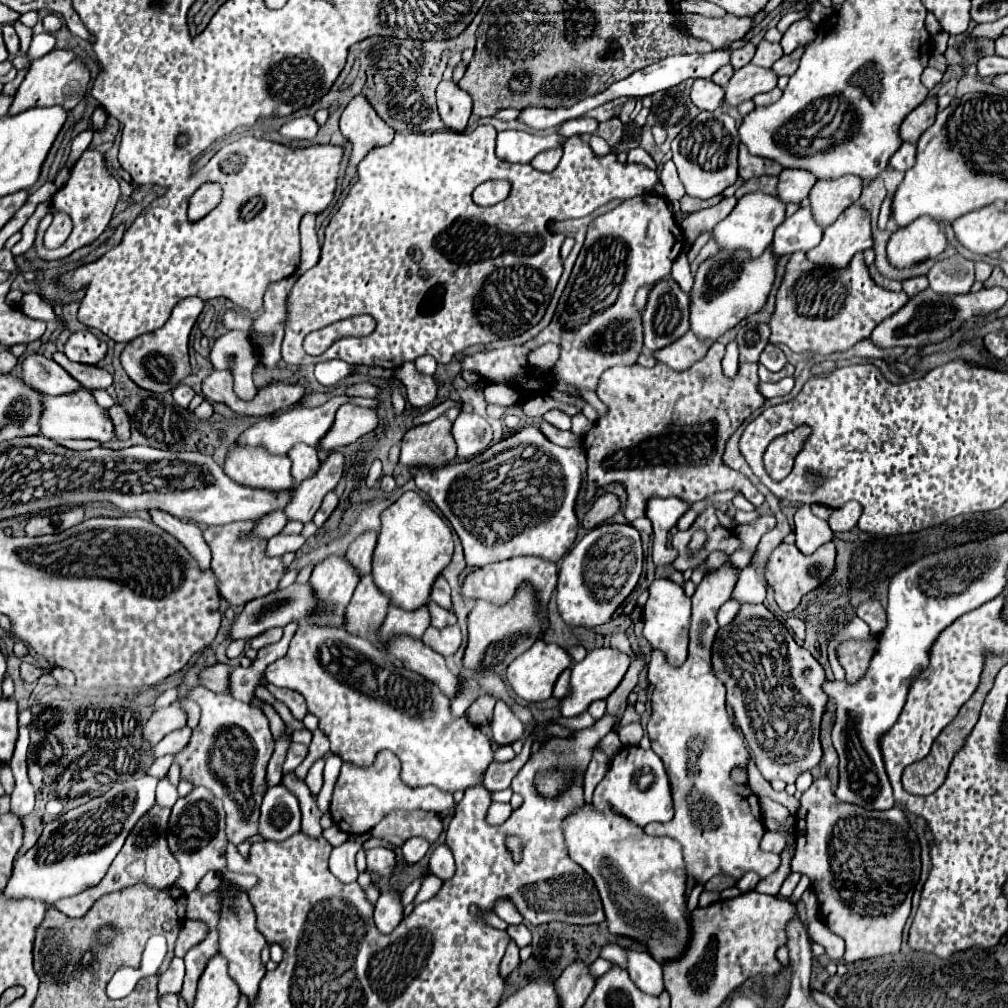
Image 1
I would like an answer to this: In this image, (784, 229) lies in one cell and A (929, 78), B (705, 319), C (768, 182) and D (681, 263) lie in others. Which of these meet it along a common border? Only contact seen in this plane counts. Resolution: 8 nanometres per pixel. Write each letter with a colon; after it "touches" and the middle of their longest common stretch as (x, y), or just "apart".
A: apart
B: touches (773, 251)
C: apart
D: apart

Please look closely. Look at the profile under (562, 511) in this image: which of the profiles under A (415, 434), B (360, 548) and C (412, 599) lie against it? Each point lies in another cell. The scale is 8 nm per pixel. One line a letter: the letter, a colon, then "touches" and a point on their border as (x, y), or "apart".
A: touches (431, 466)
B: apart
C: touches (447, 522)

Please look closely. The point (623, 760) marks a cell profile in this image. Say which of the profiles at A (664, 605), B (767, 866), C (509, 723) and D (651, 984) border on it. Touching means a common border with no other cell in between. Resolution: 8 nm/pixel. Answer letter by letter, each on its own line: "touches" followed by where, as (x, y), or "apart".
A: apart
B: touches (670, 789)
C: apart
D: apart

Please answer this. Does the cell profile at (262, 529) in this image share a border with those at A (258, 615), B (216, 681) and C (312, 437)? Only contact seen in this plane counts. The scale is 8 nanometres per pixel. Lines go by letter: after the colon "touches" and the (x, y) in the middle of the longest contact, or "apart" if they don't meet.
A: apart
B: apart
C: apart

